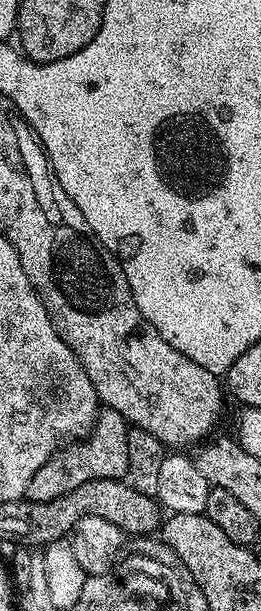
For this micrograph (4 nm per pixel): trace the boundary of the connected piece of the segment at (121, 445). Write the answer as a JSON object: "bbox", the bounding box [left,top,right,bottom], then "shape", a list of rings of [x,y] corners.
{"bbox":[25,408,131,501],"shape":[[[103,408],[98,418],[94,420],[94,427],[90,434],[81,438],[77,443],[67,444],[53,453],[32,475],[32,483],[28,483],[25,500],[51,501],[60,495],[68,495],[68,491],[76,491],[76,487],[84,483],[92,483],[92,479],[106,479],[107,477],[125,478],[128,471],[128,431],[131,426],[120,415],[120,411]]]}

